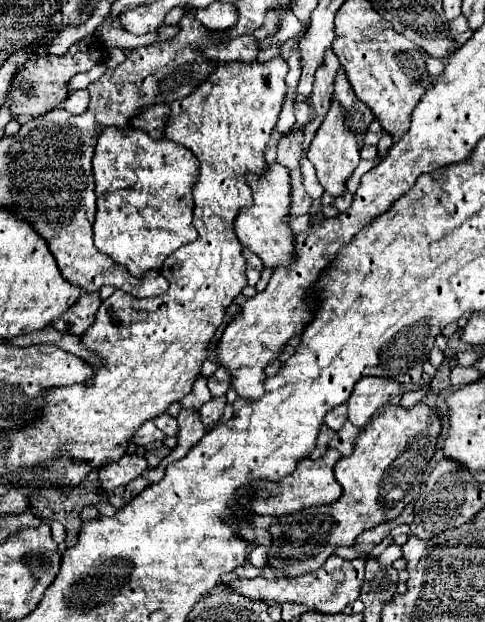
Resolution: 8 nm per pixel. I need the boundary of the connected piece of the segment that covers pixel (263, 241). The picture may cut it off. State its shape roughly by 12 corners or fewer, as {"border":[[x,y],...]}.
{"border":[[288,169],[246,177],[234,233],[266,267],[294,259]]}

